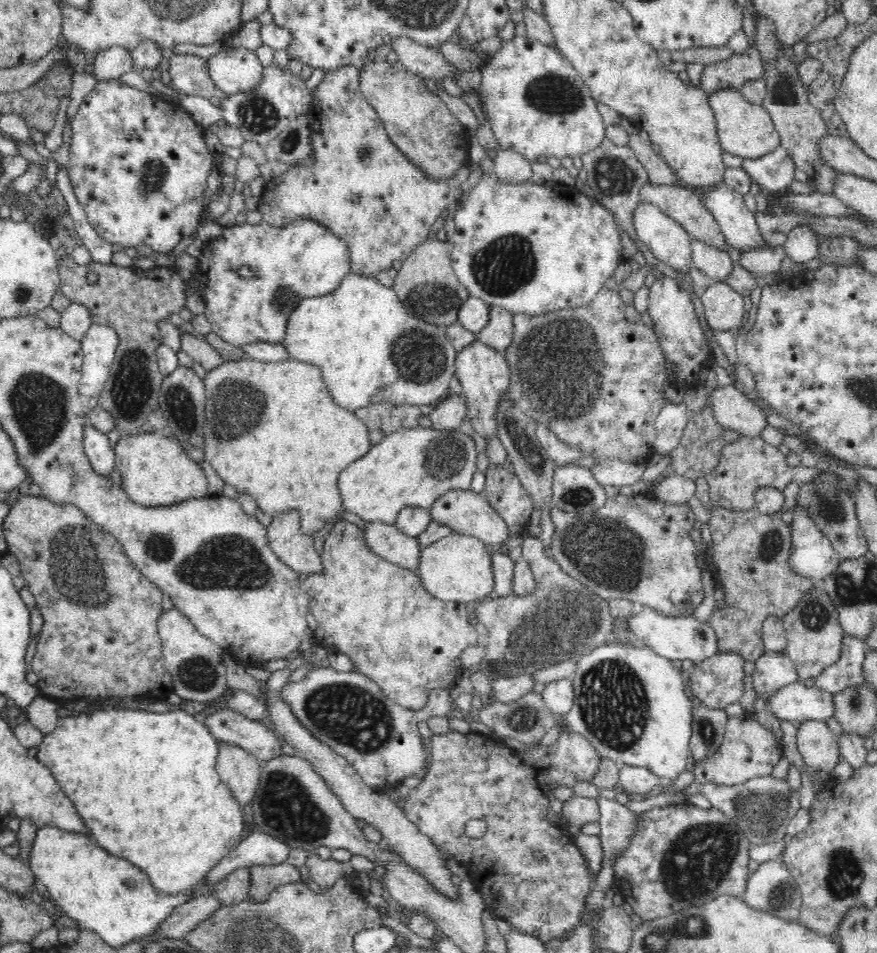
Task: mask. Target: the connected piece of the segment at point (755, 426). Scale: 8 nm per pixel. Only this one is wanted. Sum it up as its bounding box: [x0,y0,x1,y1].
[707,385,768,437]

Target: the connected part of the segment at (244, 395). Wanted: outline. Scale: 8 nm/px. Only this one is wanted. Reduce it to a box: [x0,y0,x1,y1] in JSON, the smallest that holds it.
[197,357,372,535]

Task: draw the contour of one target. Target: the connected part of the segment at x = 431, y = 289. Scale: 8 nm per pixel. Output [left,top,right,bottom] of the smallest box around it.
[393,239,469,329]

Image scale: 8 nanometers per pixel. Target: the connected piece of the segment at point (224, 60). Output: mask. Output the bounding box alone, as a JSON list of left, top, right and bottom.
[207,46,263,95]

